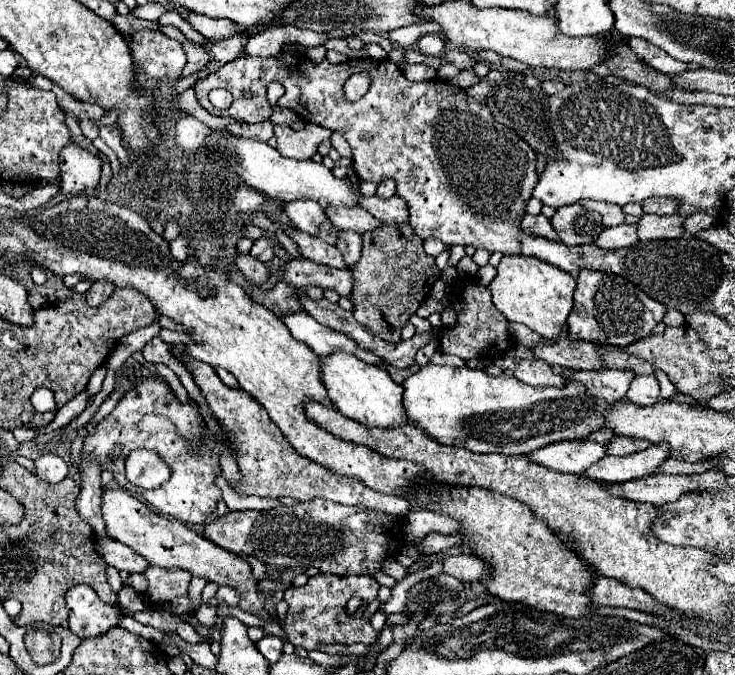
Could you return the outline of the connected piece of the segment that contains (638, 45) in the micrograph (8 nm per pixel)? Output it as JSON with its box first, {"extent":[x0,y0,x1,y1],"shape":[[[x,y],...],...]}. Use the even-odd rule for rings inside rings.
{"extent":[628,38,696,76],"shape":[[[628,38],[628,46],[648,64],[652,66],[654,70],[662,72],[662,74],[668,74],[668,76],[674,76],[674,74],[682,74],[686,70],[692,70],[696,68],[696,64],[684,64],[680,60],[674,60],[672,56],[668,56],[662,48],[654,46],[652,42],[644,40],[644,38]]]}

